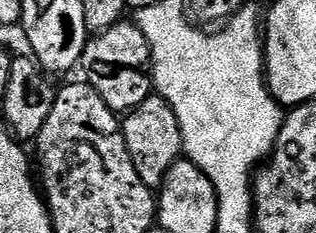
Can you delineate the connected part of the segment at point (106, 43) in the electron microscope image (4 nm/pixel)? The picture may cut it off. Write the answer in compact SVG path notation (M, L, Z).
M119 22L113 24L108 30L91 35L86 41L86 49L82 55L80 72L83 72L85 83L90 84L104 98L104 102L115 112L125 114L140 106L152 94L152 65L150 62L150 47L148 38L138 29L137 23Z

